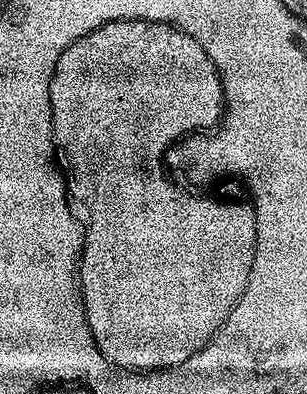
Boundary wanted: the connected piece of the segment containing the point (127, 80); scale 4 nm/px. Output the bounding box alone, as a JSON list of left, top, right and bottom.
[51,20,257,371]

